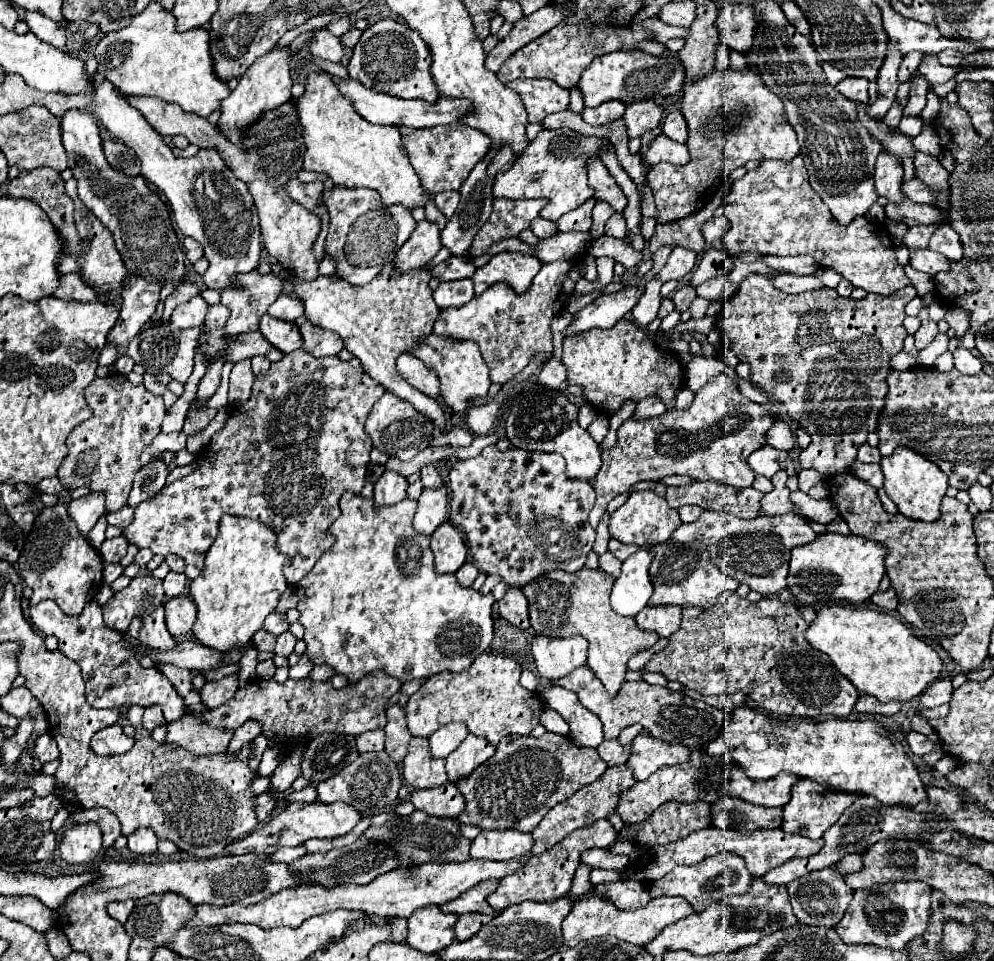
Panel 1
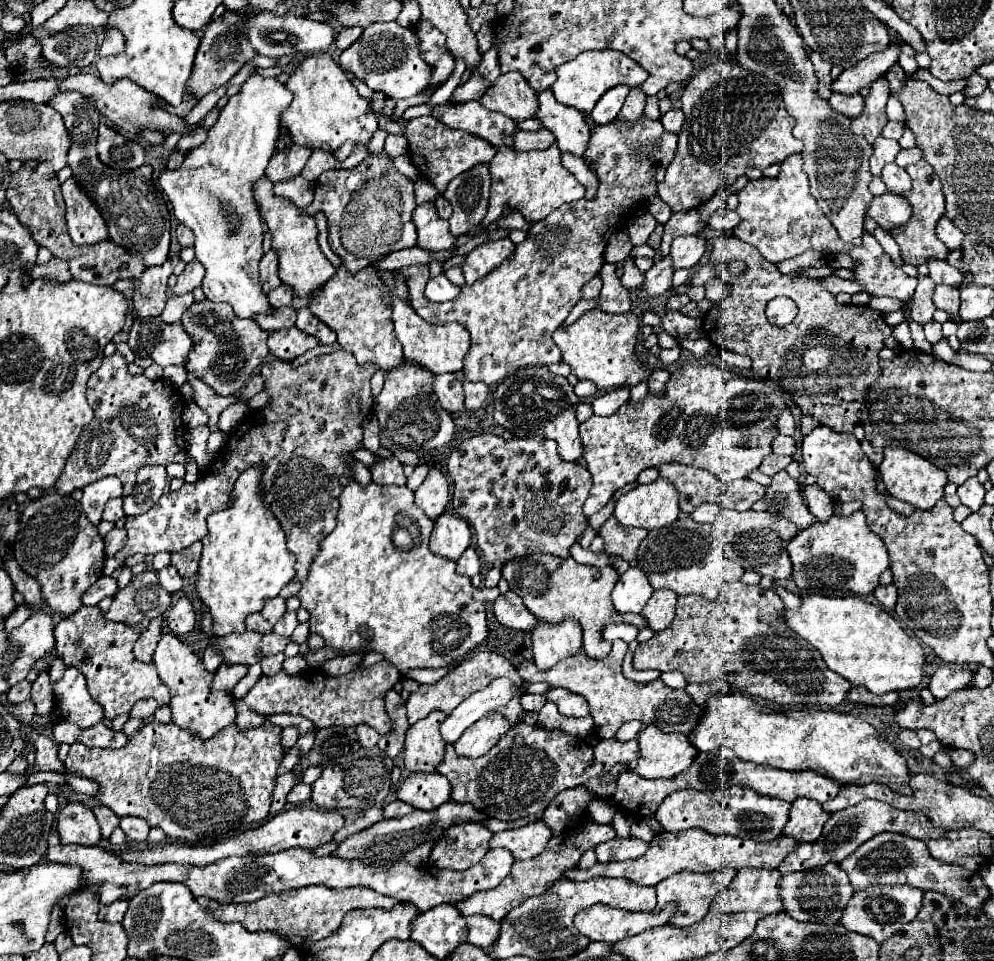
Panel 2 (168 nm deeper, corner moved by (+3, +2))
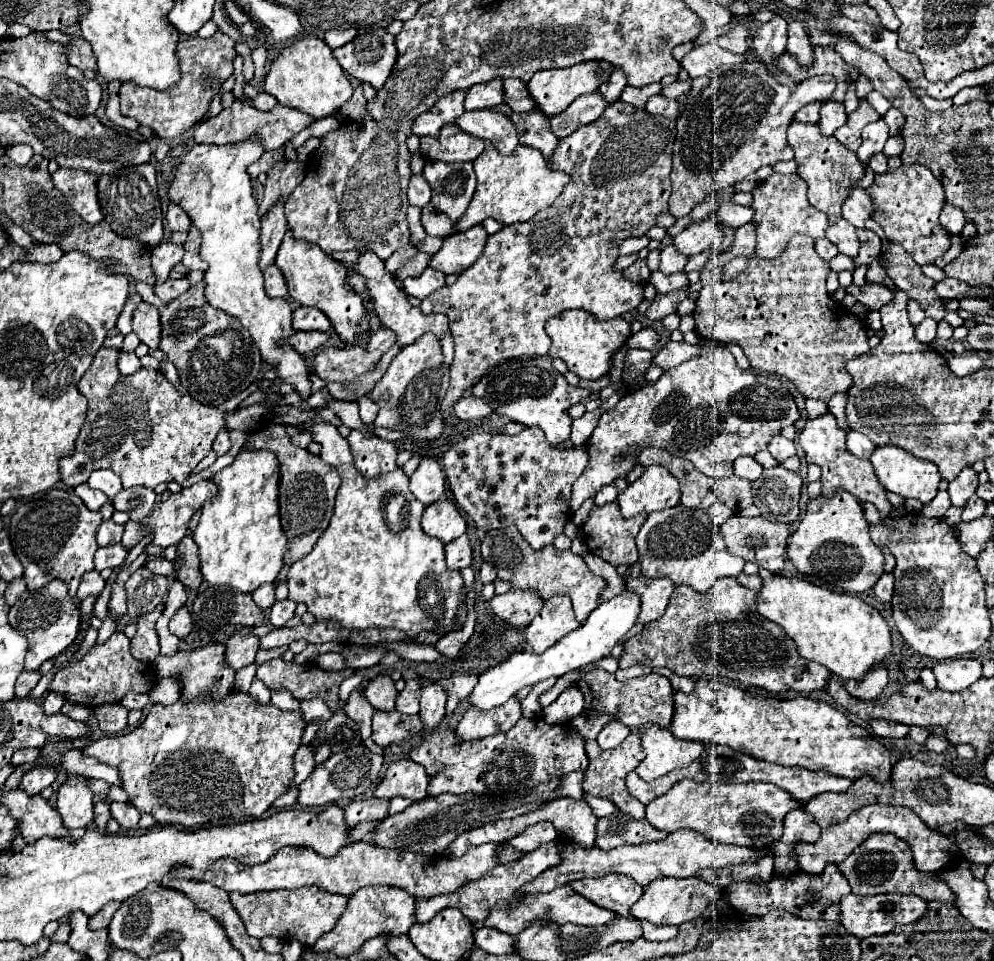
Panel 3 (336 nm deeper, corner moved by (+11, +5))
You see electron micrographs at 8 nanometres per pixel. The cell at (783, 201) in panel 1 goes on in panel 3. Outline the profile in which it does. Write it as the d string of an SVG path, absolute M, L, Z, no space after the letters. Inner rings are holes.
M773 173L765 181L761 181L751 191L751 195L753 195L751 209L755 211L753 225L757 229L757 249L755 251L759 253L759 257L763 259L779 257L779 253L783 253L783 249L787 247L787 241L791 241L791 237L797 233L809 235L813 239L825 237L827 215L809 205L807 185L797 173L791 173L791 175Z

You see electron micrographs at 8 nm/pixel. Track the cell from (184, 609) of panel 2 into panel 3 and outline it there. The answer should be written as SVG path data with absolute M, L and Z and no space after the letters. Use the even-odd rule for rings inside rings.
M181 607L181 609L171 617L171 621L169 621L169 631L171 631L173 635L177 635L179 639L187 637L189 631L191 631L191 627L193 627L193 623L191 623L191 615L189 615L187 607Z

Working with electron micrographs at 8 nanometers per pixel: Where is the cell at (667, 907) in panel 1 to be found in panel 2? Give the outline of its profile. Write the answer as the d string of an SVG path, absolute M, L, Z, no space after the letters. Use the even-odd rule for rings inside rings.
M595 904L575 914L575 928L591 940L617 942L643 930L667 924L671 912L675 912L675 904L669 904L663 912L623 912Z

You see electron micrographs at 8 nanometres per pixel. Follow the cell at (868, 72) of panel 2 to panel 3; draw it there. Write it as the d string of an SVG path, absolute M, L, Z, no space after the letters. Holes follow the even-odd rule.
M759 61L743 63L741 69L719 67L693 79L683 111L677 117L669 213L683 217L709 193L739 183L763 165L793 159L793 149L785 137L789 121L803 105L829 99L835 85L835 77L817 75L791 91L779 85Z

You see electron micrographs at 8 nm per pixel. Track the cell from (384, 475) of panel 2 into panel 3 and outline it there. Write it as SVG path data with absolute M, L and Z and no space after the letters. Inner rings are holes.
M351 431L347 441L355 467L363 477L375 479L397 469L397 449L393 443L383 441L377 435L363 435L361 431Z

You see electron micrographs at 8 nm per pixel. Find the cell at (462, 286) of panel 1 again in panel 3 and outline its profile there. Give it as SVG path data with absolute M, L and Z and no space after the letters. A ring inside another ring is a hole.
M427 267L419 277L407 277L403 281L405 293L417 299L425 299L441 287L445 287L445 275L441 271L435 271L433 267Z

